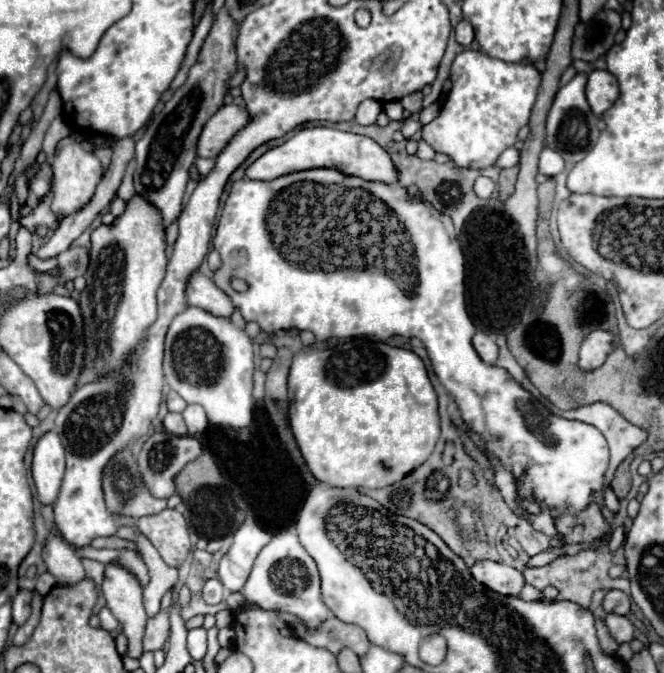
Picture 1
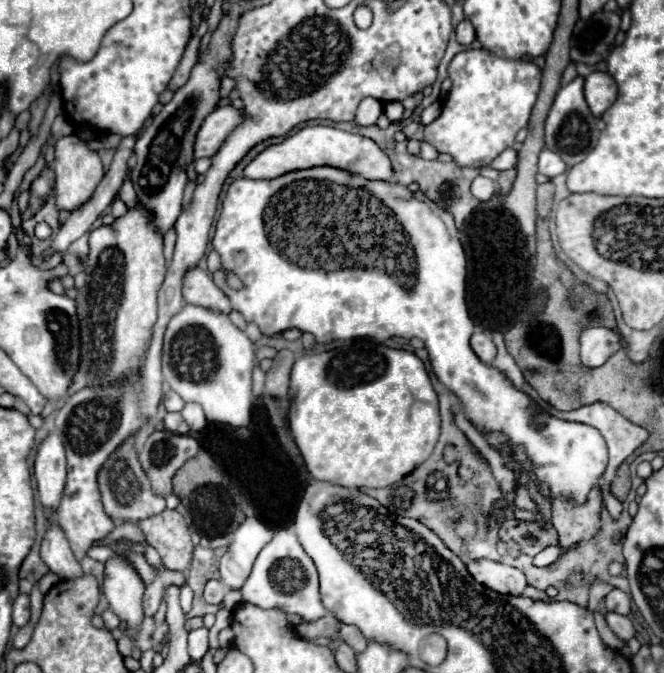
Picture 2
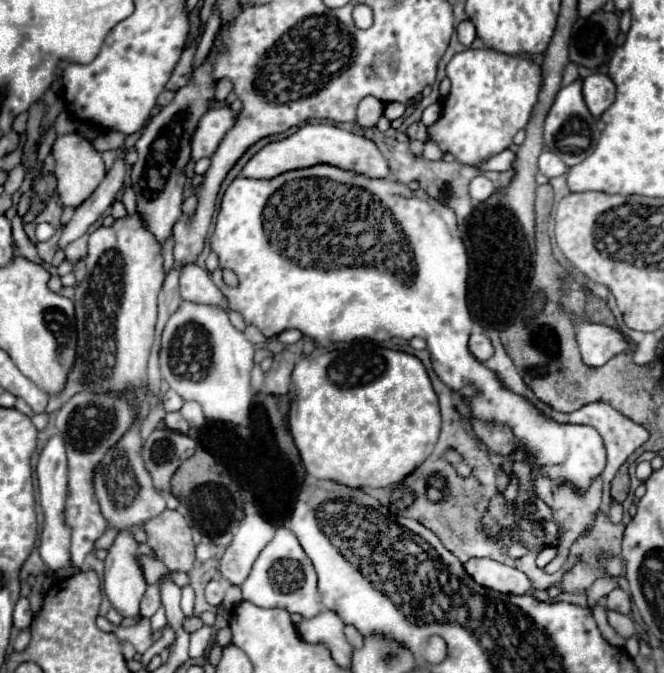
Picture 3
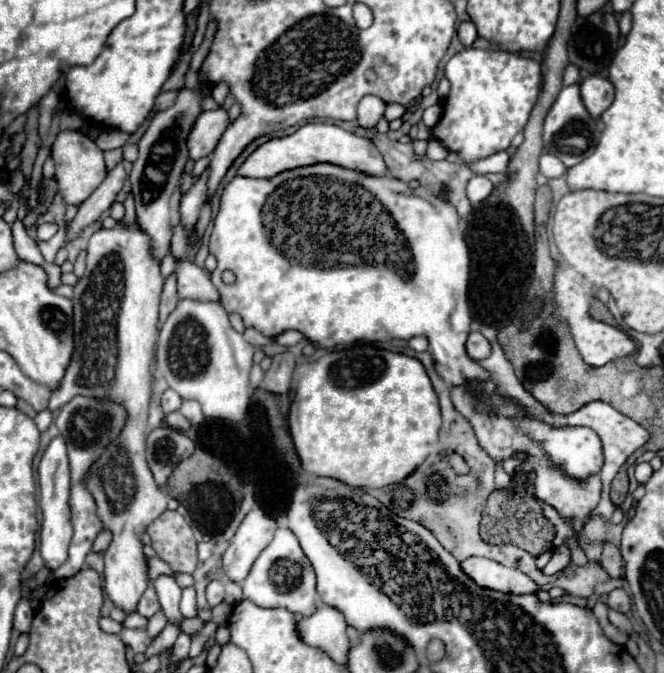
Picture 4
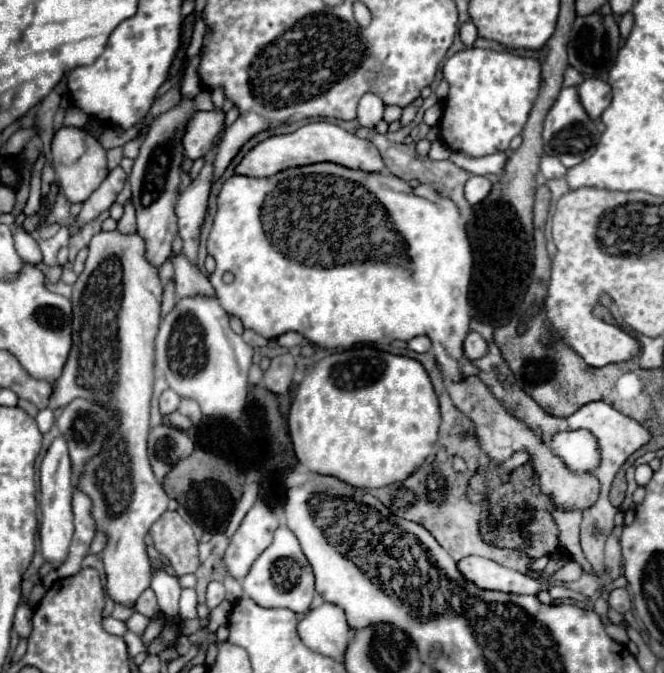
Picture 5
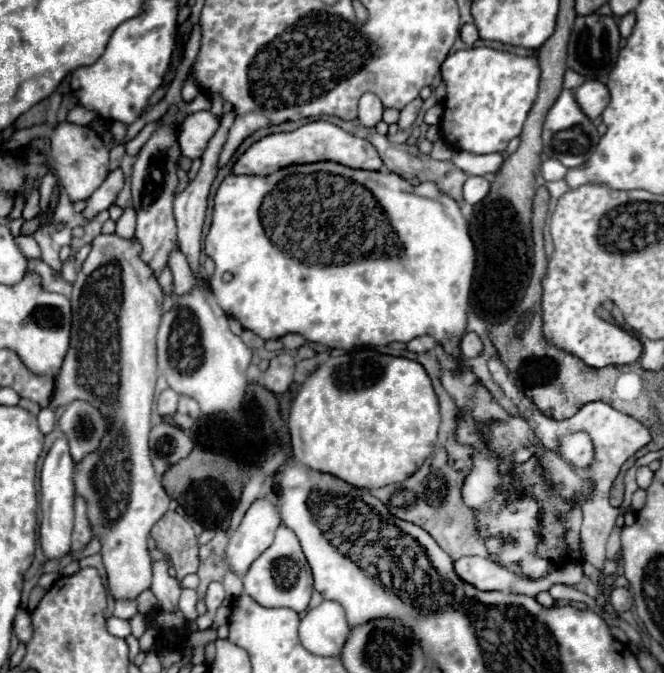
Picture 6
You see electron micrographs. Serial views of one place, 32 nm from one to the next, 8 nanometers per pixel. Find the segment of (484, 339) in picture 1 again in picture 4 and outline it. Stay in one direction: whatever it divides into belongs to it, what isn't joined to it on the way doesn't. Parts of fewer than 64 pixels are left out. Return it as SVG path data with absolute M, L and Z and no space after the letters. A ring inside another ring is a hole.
M470 332L468 336L468 342L466 342L466 348L468 348L468 354L474 358L474 360L484 360L492 354L492 348L490 348L490 342L478 332Z

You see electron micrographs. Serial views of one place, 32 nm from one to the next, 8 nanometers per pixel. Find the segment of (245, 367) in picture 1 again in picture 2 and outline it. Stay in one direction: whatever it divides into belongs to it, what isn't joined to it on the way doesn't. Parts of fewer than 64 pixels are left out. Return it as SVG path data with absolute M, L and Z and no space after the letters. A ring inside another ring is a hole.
M186 304L178 312L164 336L162 372L168 386L186 402L196 402L204 408L206 418L216 424L242 428L252 416L252 370L254 344L238 330L228 316L208 308Z

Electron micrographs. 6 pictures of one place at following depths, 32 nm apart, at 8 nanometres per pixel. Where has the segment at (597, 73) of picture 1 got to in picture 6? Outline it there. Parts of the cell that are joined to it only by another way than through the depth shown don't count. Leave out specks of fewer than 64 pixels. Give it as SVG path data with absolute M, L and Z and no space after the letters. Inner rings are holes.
M586 80L576 90L576 100L590 120L596 120L610 102L610 92L600 80Z

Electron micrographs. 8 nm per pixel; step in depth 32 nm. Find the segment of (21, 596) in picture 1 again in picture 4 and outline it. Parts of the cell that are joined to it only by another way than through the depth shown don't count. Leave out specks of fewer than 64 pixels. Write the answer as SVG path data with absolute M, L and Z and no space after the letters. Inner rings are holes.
M22 598L16 606L16 612L14 612L14 628L18 632L30 632L30 624L32 624L32 618L34 618L34 610L30 606L30 602L26 598Z

